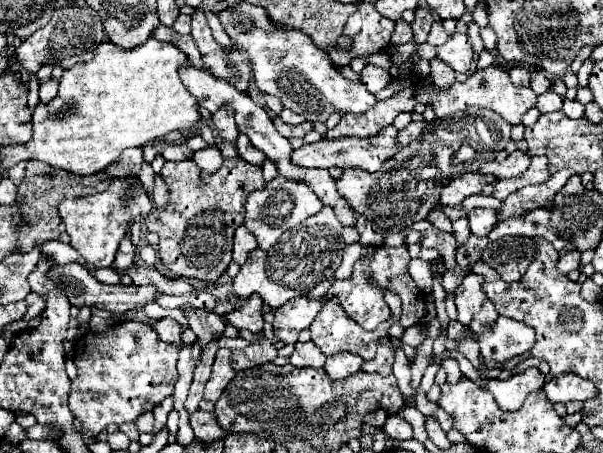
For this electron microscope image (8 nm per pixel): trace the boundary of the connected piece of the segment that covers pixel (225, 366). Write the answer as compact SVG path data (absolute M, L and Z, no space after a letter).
M220 348L216 354L216 362L212 366L212 376L206 382L206 390L204 390L204 398L216 402L218 396L222 394L222 390L226 388L226 384L234 378L234 370L230 368L230 350L228 348Z

